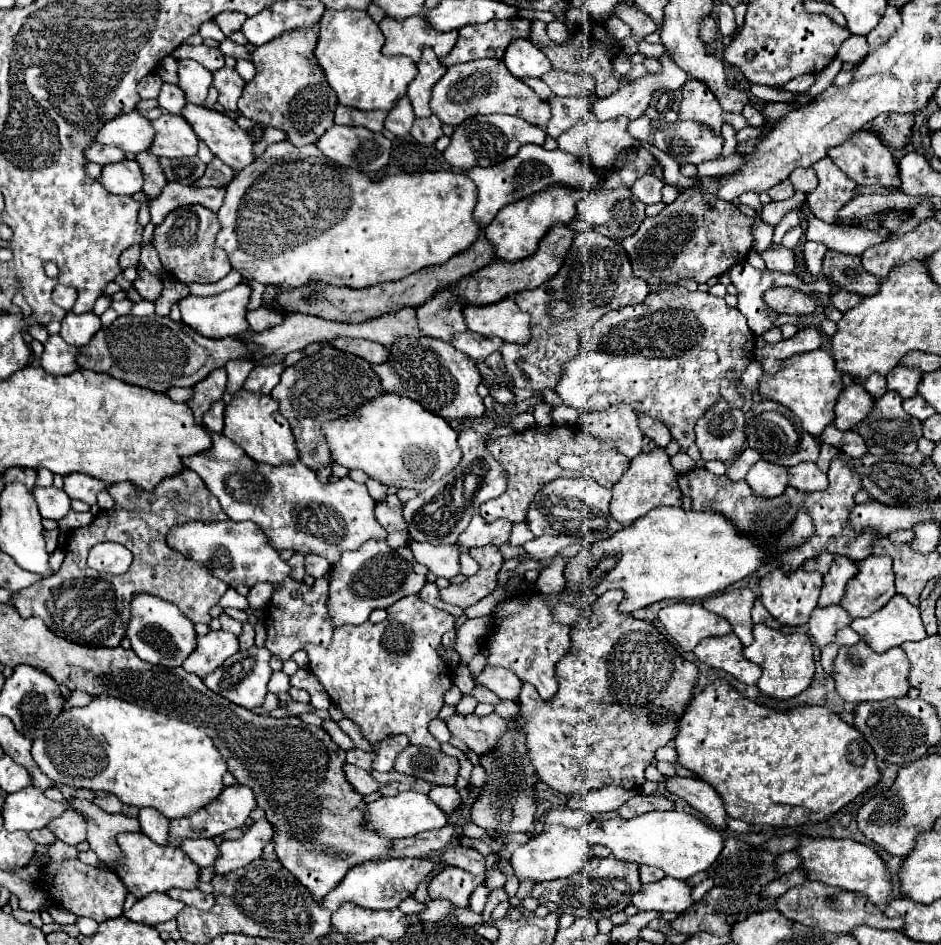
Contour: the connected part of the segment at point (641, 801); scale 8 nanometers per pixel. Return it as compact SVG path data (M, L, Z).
M637 794L635 798L631 798L629 802L625 802L619 808L619 816L629 820L633 816L639 816L639 814L645 814L645 812L653 812L653 810L675 810L675 804L673 804L673 800L669 800L665 796L643 796L643 794Z

